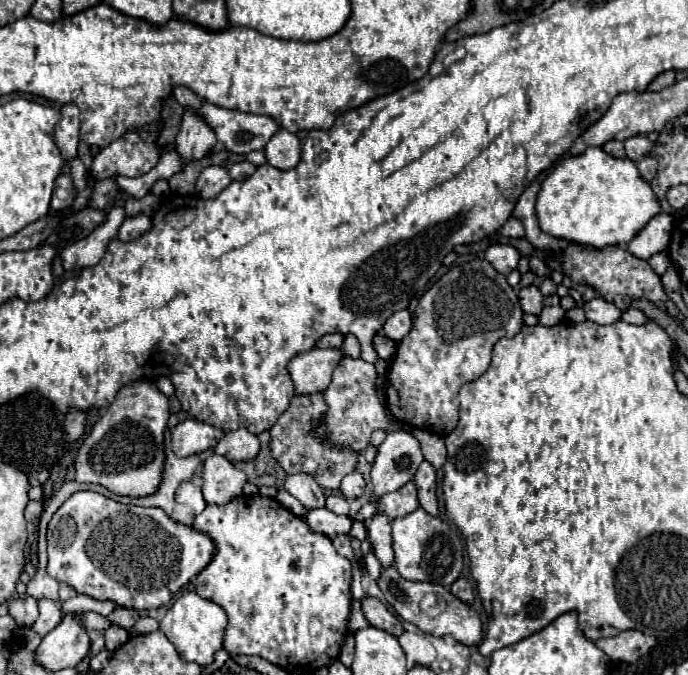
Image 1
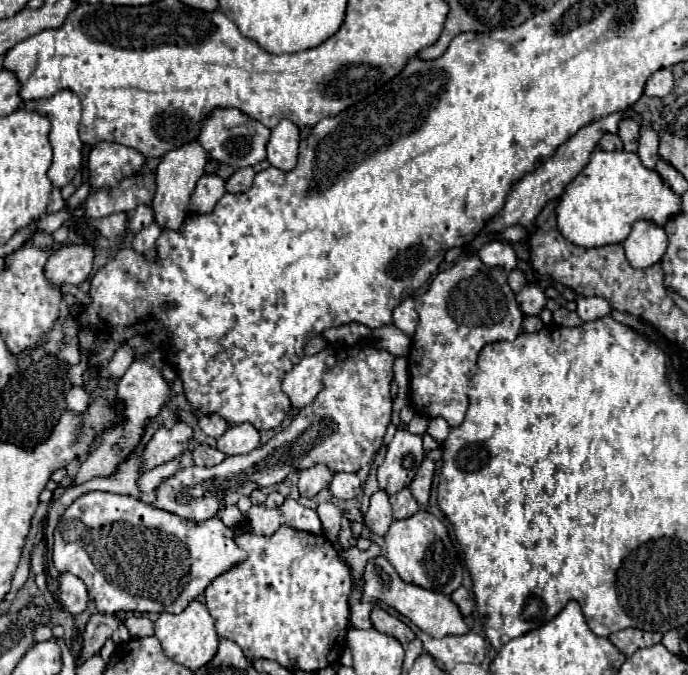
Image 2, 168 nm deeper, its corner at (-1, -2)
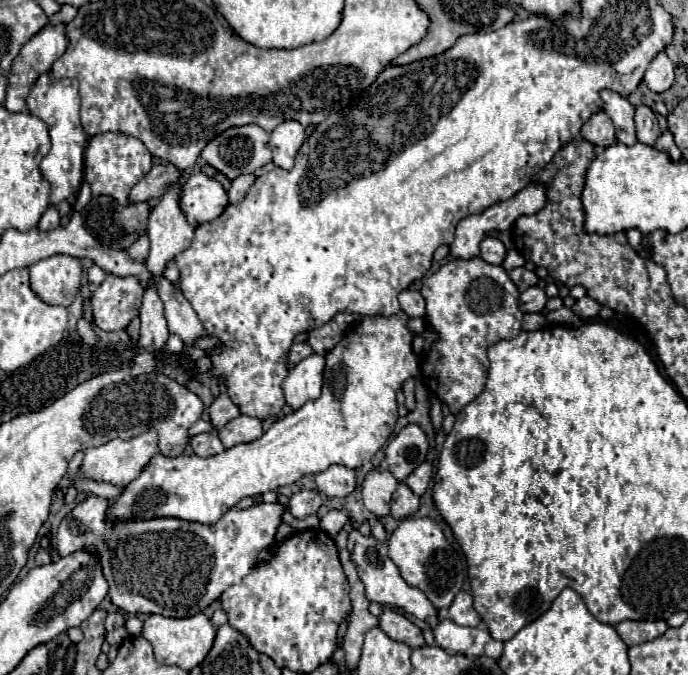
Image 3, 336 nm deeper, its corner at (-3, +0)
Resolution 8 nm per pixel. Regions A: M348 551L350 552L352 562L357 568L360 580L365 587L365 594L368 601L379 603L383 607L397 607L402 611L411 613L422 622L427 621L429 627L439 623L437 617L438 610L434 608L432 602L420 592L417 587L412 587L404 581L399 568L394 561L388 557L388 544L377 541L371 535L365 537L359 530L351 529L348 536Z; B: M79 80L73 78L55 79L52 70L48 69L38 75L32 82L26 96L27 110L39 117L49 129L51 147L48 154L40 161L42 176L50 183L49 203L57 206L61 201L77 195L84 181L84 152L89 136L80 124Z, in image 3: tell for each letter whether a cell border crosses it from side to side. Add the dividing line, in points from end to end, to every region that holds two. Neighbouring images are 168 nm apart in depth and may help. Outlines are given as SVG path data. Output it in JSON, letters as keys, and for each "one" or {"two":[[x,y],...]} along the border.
{"A":"one","B":"one"}

